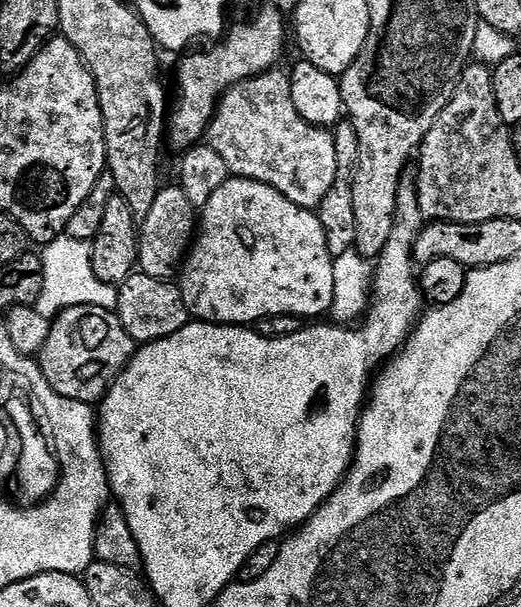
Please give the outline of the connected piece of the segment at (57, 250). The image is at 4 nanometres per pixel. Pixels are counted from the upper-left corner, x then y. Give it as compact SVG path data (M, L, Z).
M64 235L44 246L40 254L43 263L43 291L35 306L39 315L52 319L71 307L84 305L116 310L118 286L103 283L103 279L95 275L91 263L92 254L93 246L90 242L71 239Z

